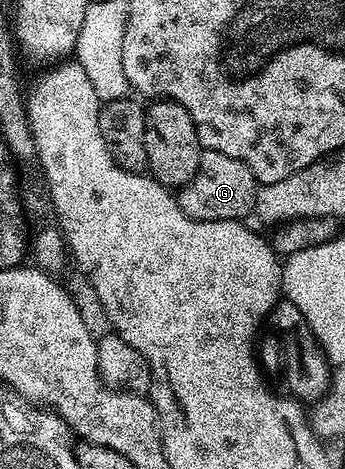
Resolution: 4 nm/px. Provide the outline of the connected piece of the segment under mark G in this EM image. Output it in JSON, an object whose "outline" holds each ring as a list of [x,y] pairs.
{"outline":[[[202,149],[198,171],[190,182],[176,191],[175,197],[179,208],[195,220],[236,222],[248,219],[248,214],[254,213],[258,189],[257,177],[243,160],[235,160],[235,156],[227,156],[223,152]]]}

